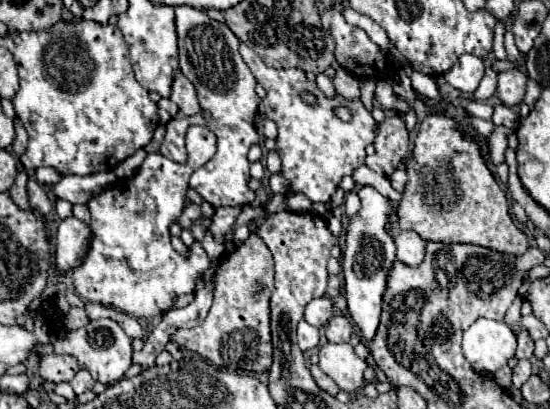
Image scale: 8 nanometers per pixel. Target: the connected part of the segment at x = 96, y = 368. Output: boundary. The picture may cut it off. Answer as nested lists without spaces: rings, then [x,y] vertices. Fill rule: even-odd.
[[[97,319],[91,321],[87,327],[67,333],[55,343],[55,353],[69,353],[73,355],[83,369],[91,373],[95,381],[101,381],[103,385],[111,385],[119,381],[125,371],[131,367],[131,339],[125,335],[125,331],[113,321],[113,319]]]

